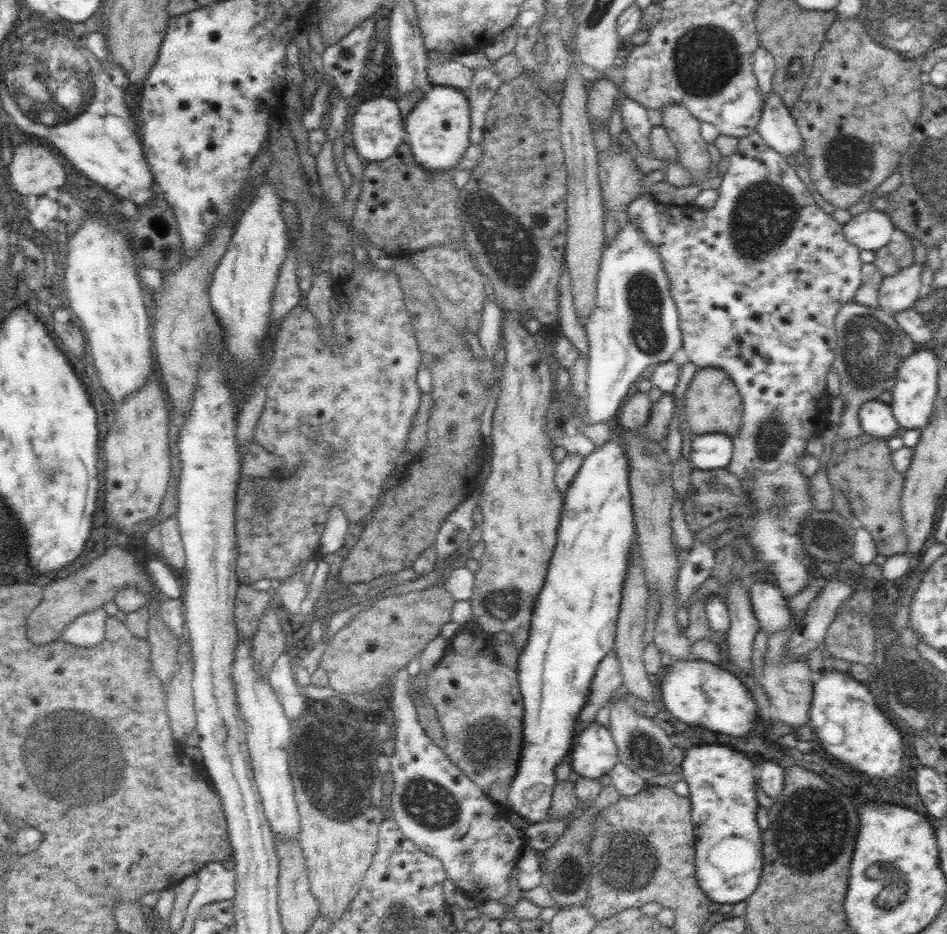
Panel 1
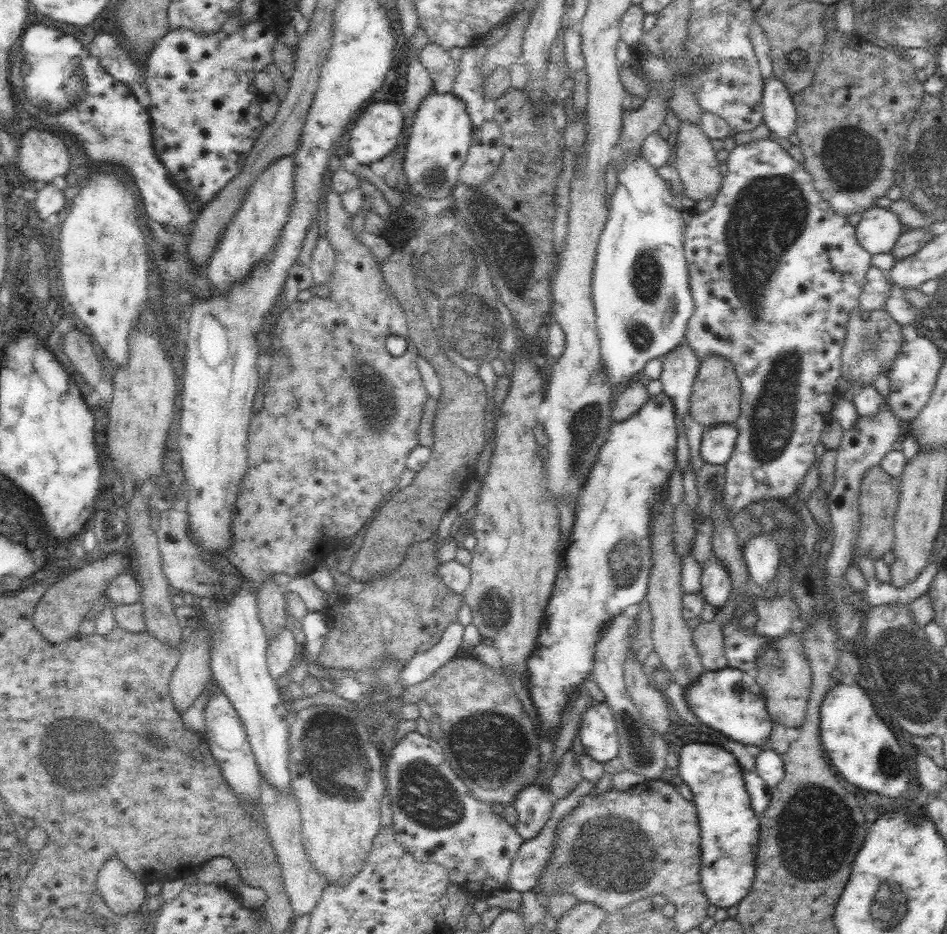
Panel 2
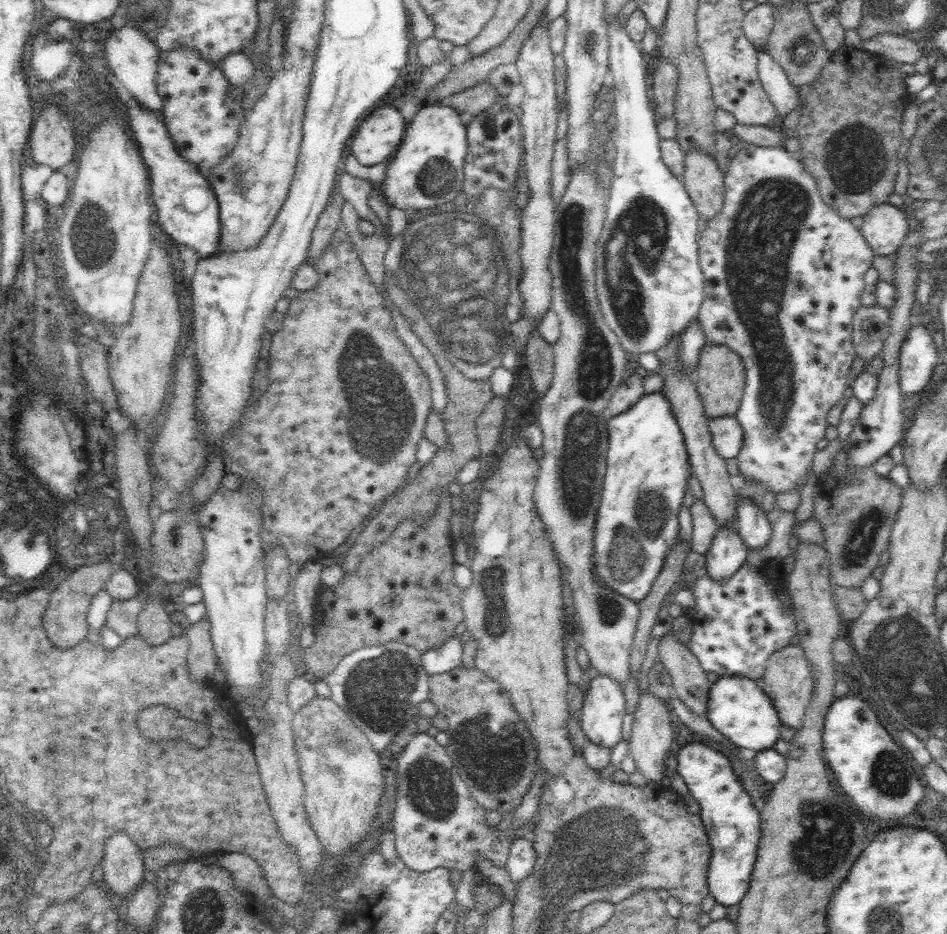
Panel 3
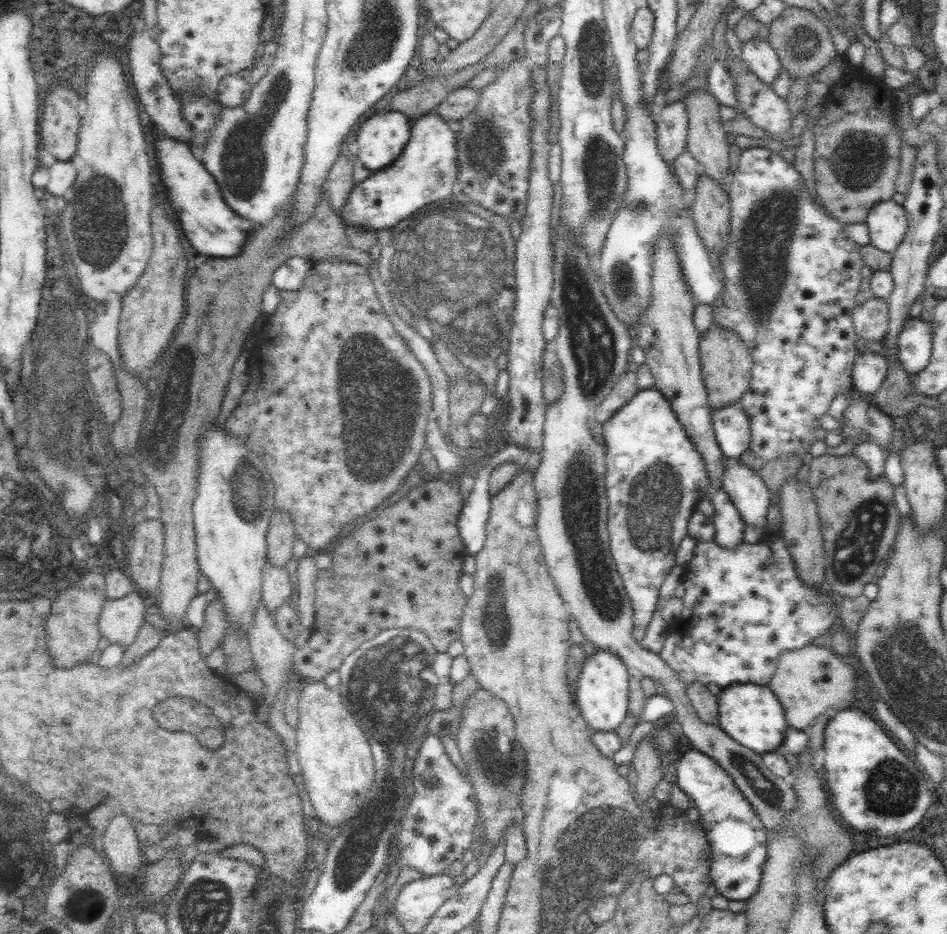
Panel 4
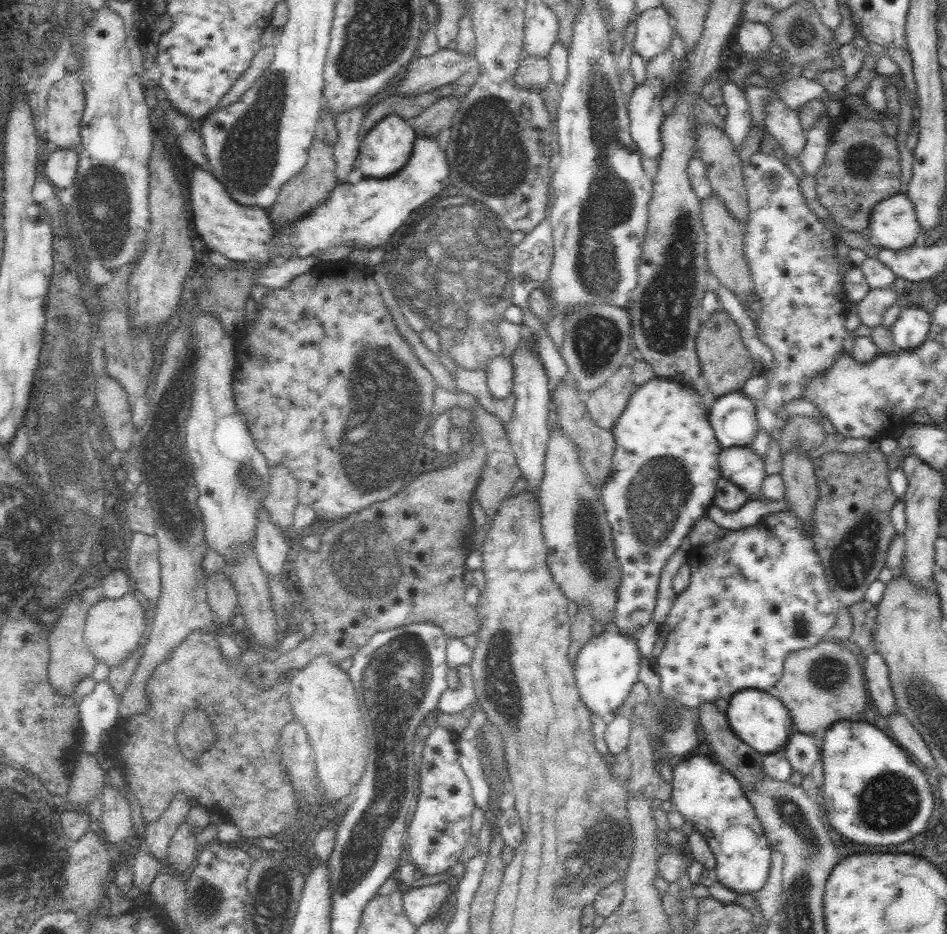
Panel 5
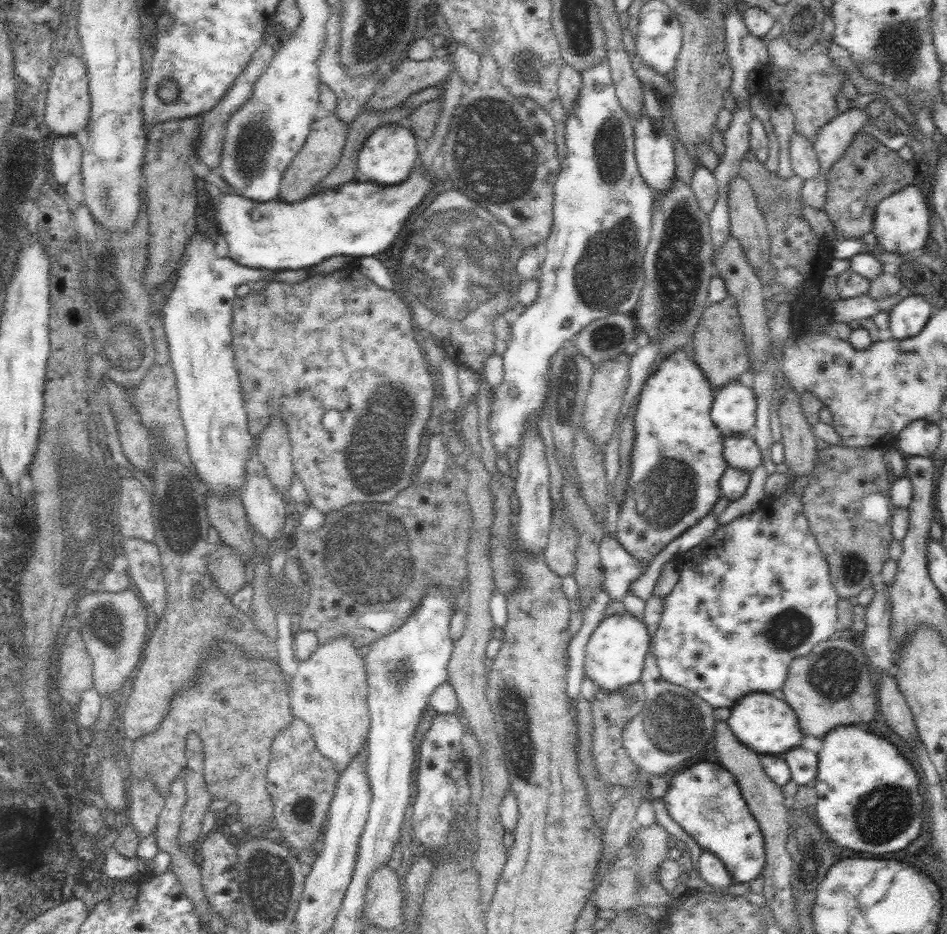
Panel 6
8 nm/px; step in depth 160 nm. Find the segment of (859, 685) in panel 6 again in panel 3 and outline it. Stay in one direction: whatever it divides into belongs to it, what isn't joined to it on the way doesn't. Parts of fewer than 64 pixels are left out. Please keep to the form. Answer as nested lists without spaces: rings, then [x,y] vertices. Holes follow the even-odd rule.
[[[793,643],[770,656],[765,673],[759,681],[763,691],[770,697],[778,711],[782,725],[794,730],[802,727],[803,716],[807,712],[807,706],[811,703],[815,689],[816,679],[811,666],[812,663],[806,658],[804,649],[799,644]]]

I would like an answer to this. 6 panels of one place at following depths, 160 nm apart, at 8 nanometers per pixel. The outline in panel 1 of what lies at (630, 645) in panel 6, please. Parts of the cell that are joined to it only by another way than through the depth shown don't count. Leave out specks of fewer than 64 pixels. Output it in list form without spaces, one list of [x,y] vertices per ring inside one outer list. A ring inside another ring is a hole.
[[[595,719],[576,738],[568,758],[571,767],[579,776],[599,780],[609,775],[619,762],[616,744],[610,732]]]

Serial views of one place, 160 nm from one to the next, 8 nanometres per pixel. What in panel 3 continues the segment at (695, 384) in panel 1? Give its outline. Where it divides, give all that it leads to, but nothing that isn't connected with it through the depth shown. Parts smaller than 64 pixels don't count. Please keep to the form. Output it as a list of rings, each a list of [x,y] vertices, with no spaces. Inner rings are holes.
[[[706,342],[699,356],[695,373],[696,391],[708,419],[718,416],[735,416],[745,394],[746,378],[743,360],[735,350],[725,344]]]

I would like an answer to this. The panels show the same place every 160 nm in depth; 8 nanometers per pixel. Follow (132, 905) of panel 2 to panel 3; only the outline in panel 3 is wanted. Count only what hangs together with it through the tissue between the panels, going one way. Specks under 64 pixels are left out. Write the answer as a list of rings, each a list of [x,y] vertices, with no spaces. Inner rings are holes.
[[[125,833],[113,834],[105,844],[100,862],[104,873],[104,886],[116,896],[126,896],[144,882],[147,874],[143,864],[143,852]]]

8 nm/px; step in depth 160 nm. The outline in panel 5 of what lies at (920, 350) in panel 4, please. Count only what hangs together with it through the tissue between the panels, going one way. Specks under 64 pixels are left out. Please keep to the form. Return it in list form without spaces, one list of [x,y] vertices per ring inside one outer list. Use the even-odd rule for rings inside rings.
[[[910,306],[902,308],[898,318],[890,327],[893,341],[904,350],[912,350],[924,344],[929,336],[931,306]]]

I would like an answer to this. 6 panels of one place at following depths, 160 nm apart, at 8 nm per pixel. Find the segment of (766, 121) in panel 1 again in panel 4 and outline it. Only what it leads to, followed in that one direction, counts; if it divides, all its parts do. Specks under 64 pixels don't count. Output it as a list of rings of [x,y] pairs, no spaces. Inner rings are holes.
[[[753,38],[742,43],[741,59],[756,76],[768,85],[774,84],[784,69],[776,50],[768,40]]]

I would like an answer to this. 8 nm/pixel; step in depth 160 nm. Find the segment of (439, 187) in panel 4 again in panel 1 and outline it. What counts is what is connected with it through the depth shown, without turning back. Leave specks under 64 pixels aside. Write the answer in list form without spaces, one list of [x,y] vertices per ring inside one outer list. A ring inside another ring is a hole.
[[[434,84],[405,118],[405,131],[412,154],[429,173],[454,170],[470,145],[471,108],[467,96],[457,88]]]

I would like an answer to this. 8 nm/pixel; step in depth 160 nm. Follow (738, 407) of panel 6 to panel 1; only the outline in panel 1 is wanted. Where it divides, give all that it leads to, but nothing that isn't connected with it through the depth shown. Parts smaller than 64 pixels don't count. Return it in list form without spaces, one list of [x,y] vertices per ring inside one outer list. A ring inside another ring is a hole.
[[[722,432],[695,435],[691,444],[691,466],[698,469],[726,469],[733,455],[732,437]]]

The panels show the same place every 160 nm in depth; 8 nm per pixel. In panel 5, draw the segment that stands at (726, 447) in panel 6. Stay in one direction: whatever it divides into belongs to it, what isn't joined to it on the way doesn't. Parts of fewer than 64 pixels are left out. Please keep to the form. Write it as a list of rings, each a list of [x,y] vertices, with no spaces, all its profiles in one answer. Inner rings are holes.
[[[730,446],[719,452],[721,476],[737,484],[755,500],[761,494],[761,486],[765,479],[762,457],[747,446]]]

